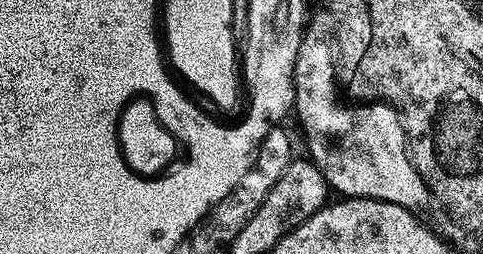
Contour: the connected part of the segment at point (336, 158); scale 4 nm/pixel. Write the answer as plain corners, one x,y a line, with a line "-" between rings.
310,20
304,26
299,55
295,55
293,68
293,109
297,121
301,124
301,133
305,136
305,149
308,160
316,165
323,175
330,190
342,198
362,197
363,199
379,199
387,203
395,203
410,211
416,205
425,205
431,201
431,194
425,187
425,181
413,165
409,146
405,139
405,126
400,113
392,105
376,99
368,103
348,105
337,90
338,66
335,64
335,29
325,21

